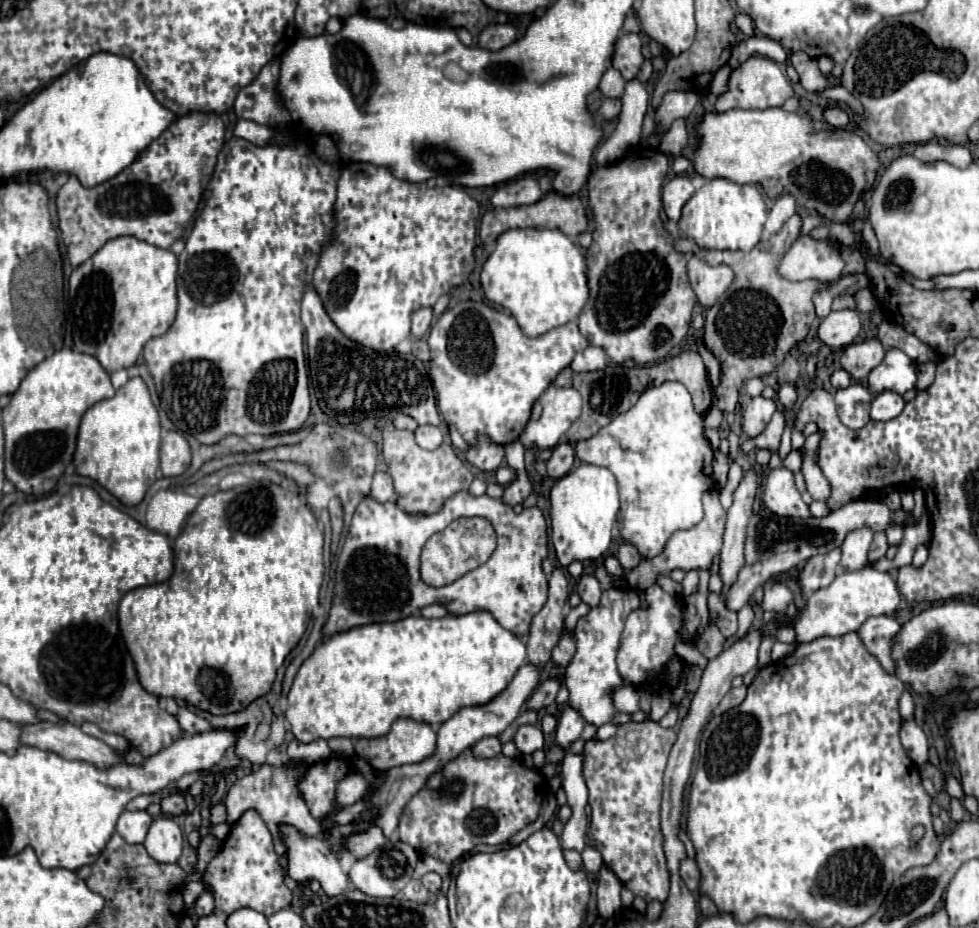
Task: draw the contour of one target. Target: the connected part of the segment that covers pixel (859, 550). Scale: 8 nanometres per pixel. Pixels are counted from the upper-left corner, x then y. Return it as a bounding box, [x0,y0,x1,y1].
[840,527,874,571]

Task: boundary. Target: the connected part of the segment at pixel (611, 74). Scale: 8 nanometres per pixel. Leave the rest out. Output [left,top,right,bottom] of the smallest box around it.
[600,67,626,97]

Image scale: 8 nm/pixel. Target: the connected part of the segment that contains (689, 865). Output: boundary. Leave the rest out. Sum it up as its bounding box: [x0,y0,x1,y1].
[680,859,700,891]

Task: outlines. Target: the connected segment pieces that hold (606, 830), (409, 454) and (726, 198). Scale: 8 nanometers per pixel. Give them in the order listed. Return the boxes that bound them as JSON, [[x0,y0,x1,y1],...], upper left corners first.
[[584,721,674,901],[382,425,474,515],[678,179,766,251]]

